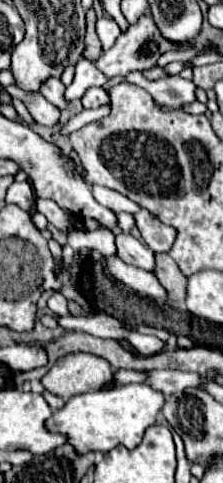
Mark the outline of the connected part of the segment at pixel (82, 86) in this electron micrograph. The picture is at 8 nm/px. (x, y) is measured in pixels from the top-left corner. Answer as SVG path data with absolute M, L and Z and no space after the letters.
M80 60L76 64L76 76L74 76L74 82L66 88L64 92L64 98L70 102L74 98L82 98L82 94L90 88L90 86L104 86L106 82L106 76L90 62L90 60Z

